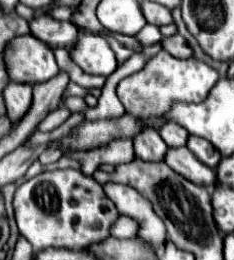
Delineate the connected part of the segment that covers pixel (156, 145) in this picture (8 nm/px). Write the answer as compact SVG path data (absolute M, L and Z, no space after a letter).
M145 130L141 132L135 140L133 140L133 146L135 146L135 154L137 158L145 160L145 162L163 162L165 160L165 154L167 154L167 146L163 142L163 138L155 132L155 130Z

